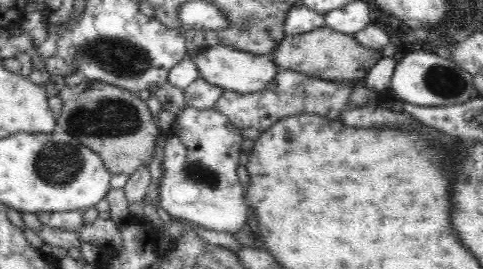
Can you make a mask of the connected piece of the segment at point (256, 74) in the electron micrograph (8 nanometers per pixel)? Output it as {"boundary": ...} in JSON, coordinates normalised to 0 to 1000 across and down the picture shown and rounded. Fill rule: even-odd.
{"boundary":[[[451,167],[445,175],[429,175],[424,190],[408,197],[404,219],[414,290],[422,301],[458,323],[464,335],[497,342],[503,349],[524,349],[545,342],[557,327],[567,305],[580,257],[567,234],[561,197],[545,204],[528,204],[509,190],[487,186],[478,175]]]}

